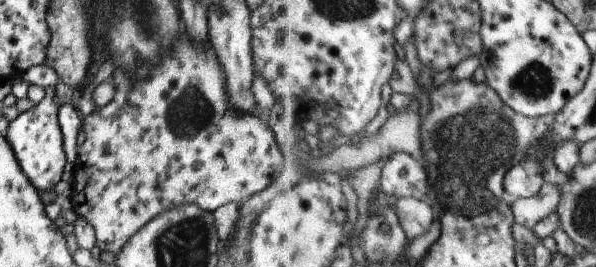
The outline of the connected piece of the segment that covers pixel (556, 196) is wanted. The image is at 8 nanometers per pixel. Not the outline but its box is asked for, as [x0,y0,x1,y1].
[511,183,561,230]

